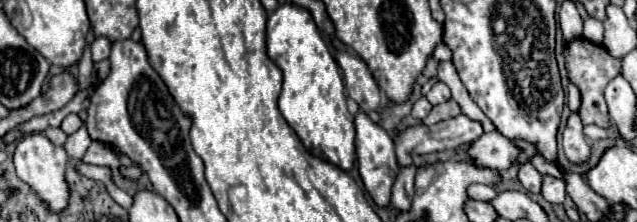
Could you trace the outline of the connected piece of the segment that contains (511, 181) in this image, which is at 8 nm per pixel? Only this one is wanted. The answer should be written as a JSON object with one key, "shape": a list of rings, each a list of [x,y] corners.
{"shape":[[[516,159],[515,163],[507,170],[507,173],[505,175],[506,177],[505,179],[503,179],[503,182],[502,172],[500,172],[500,181],[496,186],[494,186],[494,189],[497,193],[500,193],[501,191],[507,191],[510,189],[526,192],[517,179],[517,173],[520,164],[521,163],[517,163]]]}

